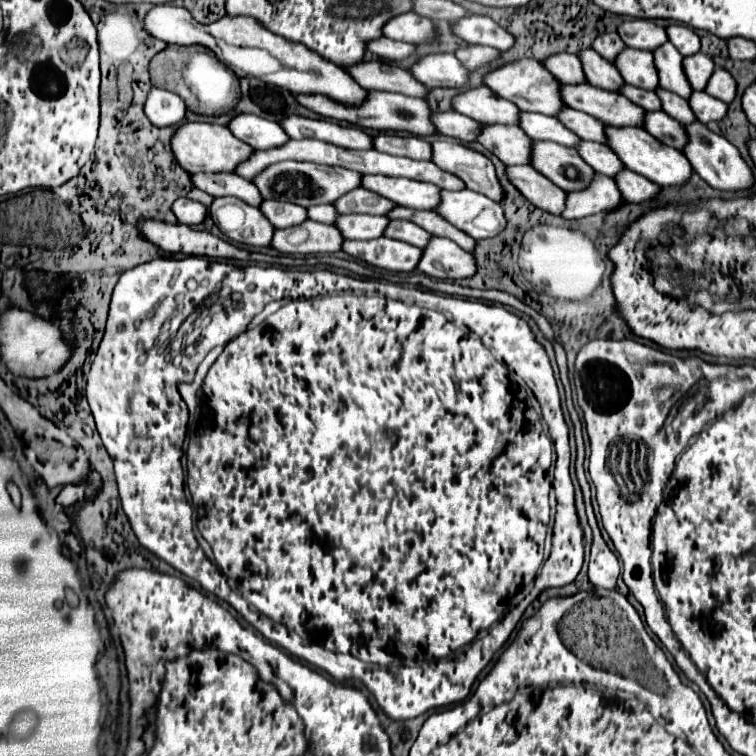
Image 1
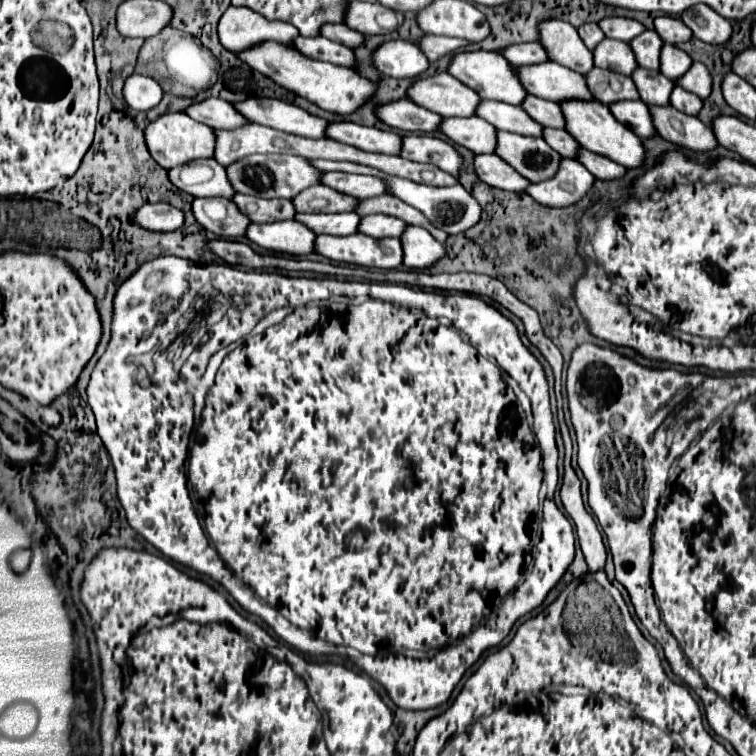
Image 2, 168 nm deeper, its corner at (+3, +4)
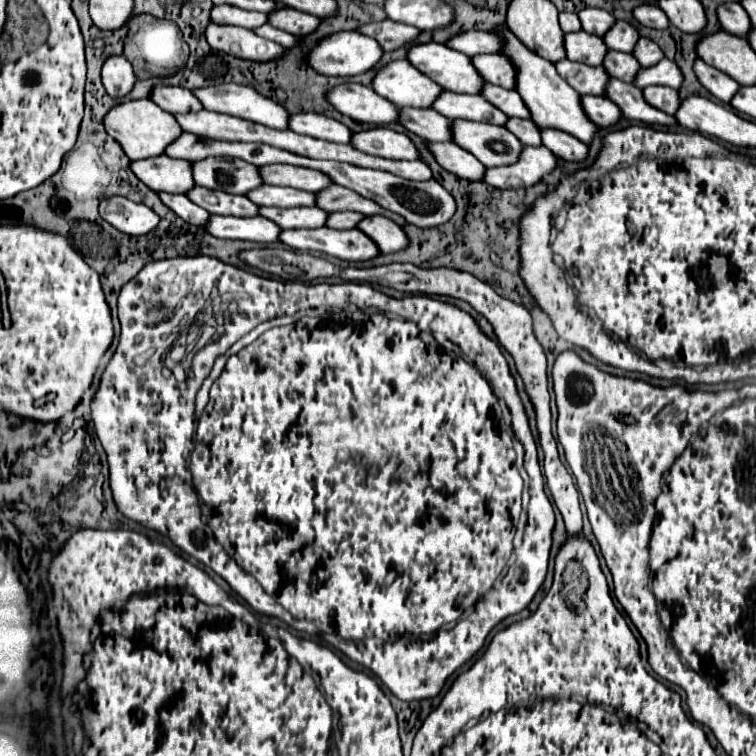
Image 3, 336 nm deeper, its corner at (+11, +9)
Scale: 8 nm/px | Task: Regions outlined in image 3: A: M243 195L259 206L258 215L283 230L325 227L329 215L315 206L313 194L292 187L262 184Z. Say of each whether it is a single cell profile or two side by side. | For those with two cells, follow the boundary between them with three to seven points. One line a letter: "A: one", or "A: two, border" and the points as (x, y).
A: two, border (259, 206), (287, 207), (314, 206)

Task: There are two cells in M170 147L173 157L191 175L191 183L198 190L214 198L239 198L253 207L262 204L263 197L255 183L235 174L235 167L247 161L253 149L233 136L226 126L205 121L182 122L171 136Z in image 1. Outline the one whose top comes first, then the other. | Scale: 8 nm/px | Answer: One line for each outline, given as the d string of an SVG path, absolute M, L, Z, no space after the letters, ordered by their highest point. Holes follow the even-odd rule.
M205 121L180 123L175 134L171 136L170 147L177 163L182 165L189 175L197 172L233 172L235 167L247 161L253 152L251 146L233 136L226 126Z
M197 172L191 175L191 183L195 188L211 197L234 197L243 200L245 204L258 207L263 197L253 181L243 179L233 172Z

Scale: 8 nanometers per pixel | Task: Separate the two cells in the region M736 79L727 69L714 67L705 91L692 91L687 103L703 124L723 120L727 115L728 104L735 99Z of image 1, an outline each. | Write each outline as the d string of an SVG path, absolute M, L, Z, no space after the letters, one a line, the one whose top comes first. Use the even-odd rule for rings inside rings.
M714 67L714 72L712 72L705 88L706 94L728 105L735 99L735 90L736 79L734 79L734 76L723 67Z
M692 91L687 103L697 117L697 121L706 125L709 122L723 120L727 115L728 105L706 94L705 91Z

